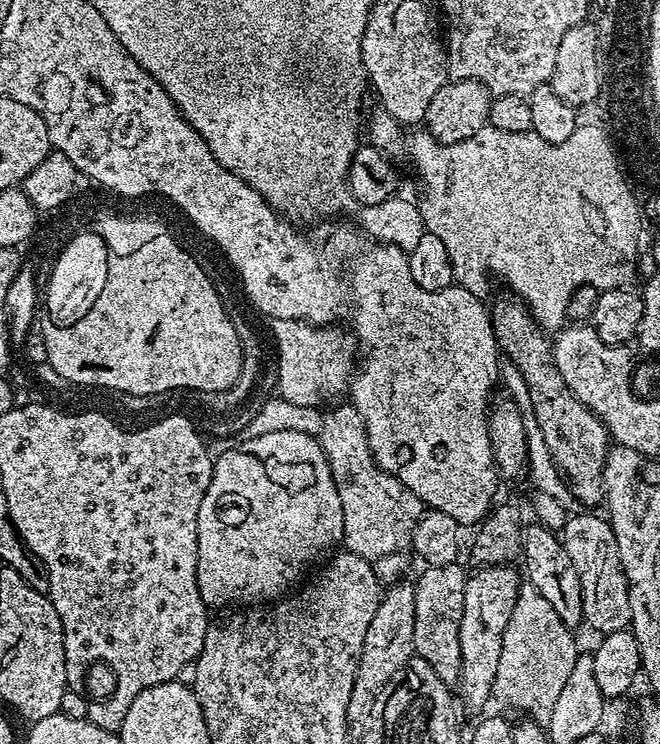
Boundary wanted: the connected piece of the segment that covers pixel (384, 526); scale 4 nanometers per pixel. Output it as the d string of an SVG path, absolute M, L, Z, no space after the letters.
M273 398L253 414L252 421L241 430L239 439L262 438L264 434L275 434L277 430L298 430L298 434L310 434L310 438L314 438L326 454L326 462L342 502L343 547L375 562L378 558L400 552L411 545L418 522L424 517L426 505L413 492L406 491L398 477L386 474L376 465L370 442L366 438L362 414L358 414L352 403L340 403L325 408L311 408L294 406L294 402Z

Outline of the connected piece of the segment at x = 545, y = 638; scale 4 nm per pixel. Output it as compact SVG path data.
M531 586L521 587L518 602L510 614L506 634L502 638L502 658L498 658L497 697L501 696L508 704L521 708L525 717L535 723L547 725L554 701L562 694L562 686L570 677L578 655L573 629L567 628L554 614L554 606L538 594Z

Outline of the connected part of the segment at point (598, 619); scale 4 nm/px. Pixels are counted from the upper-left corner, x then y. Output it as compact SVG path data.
M592 510L580 511L567 517L562 539L566 554L570 554L570 562L574 562L574 570L578 570L578 582L582 584L584 624L600 632L599 634L622 631L631 625L632 611L630 610L630 586L622 570L614 530L603 515L595 516L592 513L595 511Z

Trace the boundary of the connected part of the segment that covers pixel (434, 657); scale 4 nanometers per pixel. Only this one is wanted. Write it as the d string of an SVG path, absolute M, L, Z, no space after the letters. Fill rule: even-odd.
M459 563L438 566L428 566L424 573L414 580L414 642L412 647L415 655L421 660L430 662L434 674L442 678L442 682L449 686L456 686L460 683L460 671L462 670L462 642L458 640L458 630L462 630L462 602L464 601L464 582L466 572L460 569Z

